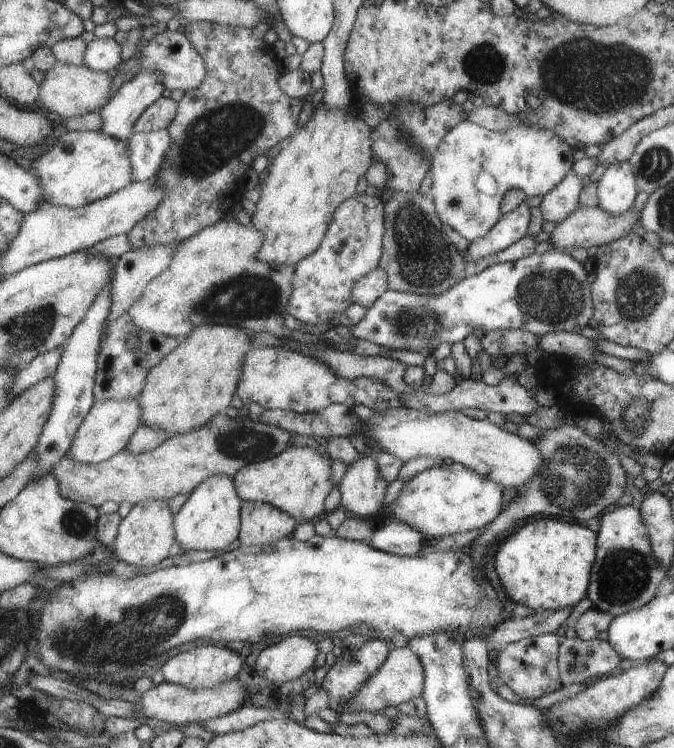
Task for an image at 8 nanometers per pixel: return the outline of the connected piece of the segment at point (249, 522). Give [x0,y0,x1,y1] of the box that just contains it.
[240,501,295,545]

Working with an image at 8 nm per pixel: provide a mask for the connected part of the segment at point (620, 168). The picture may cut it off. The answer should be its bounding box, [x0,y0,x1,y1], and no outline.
[596,161,638,214]

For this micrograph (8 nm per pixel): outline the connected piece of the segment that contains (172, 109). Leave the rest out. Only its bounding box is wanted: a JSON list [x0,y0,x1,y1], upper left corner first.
[133,97,176,133]

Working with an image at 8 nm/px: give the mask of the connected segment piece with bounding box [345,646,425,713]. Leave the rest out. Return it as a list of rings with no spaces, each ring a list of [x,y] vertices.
[[[407,646],[394,648],[391,652],[389,651],[384,663],[377,668],[377,672],[373,676],[369,676],[369,680],[365,680],[365,684],[361,684],[361,688],[357,690],[355,696],[345,700],[345,710],[349,710],[349,713],[379,712],[387,706],[405,703],[411,698],[421,696],[421,691],[424,690],[424,678],[424,666],[421,664],[420,657]]]

